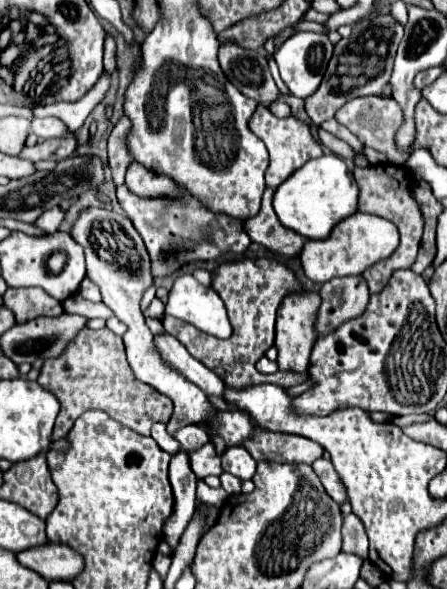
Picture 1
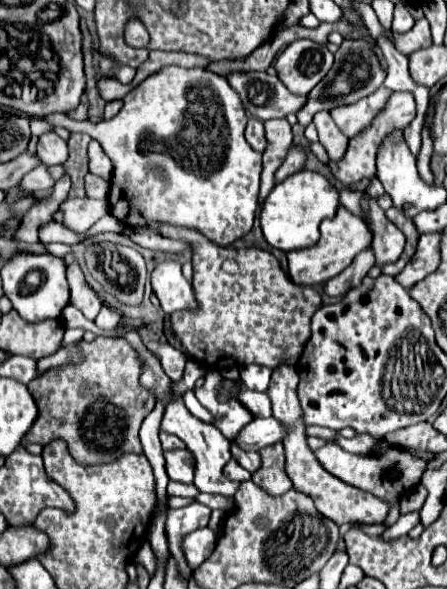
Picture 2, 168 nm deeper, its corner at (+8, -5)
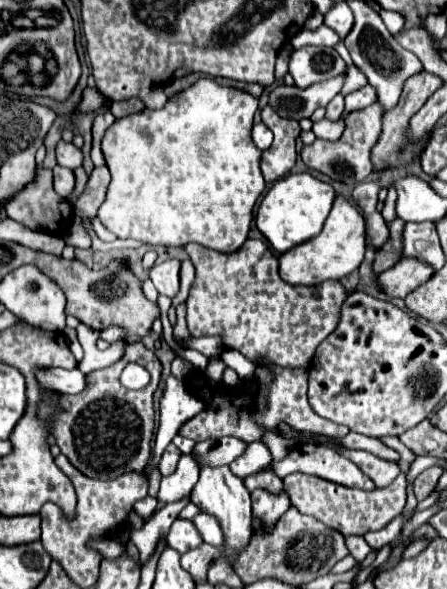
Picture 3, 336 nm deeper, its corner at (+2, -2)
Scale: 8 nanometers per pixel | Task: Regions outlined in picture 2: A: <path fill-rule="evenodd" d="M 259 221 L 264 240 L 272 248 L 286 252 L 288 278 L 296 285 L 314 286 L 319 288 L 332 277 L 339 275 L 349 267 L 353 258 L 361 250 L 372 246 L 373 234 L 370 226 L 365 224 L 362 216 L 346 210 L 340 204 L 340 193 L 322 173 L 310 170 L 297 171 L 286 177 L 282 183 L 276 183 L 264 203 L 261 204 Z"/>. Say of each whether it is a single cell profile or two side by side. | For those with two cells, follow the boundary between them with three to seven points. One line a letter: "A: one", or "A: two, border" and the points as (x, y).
A: two, border (340, 204), (331, 217), (325, 218), (319, 224), (319, 235), (312, 245), (286, 252)

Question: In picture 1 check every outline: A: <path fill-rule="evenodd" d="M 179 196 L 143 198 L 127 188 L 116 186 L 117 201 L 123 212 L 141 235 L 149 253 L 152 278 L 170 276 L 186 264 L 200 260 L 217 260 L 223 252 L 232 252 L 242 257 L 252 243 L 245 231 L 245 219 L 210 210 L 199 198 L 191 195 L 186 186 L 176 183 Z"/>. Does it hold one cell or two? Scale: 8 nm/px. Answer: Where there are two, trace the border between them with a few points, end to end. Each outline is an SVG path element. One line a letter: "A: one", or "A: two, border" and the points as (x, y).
A: one

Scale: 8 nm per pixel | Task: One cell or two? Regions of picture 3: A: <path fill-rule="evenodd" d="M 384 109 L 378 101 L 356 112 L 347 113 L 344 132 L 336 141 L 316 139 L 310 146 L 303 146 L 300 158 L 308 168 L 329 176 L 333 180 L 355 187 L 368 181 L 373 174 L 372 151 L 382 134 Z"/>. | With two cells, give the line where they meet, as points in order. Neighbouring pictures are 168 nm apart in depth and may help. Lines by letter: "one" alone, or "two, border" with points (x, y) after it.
A: one

